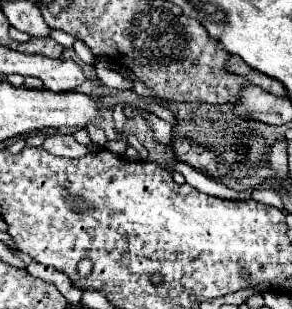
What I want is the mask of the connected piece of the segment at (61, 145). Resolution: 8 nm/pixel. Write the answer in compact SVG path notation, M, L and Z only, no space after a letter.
M56 133L56 135L48 135L42 143L42 149L50 151L52 155L58 157L70 157L70 159L78 159L78 157L86 157L90 153L94 153L98 149L98 145L80 145L74 141L74 137L70 133Z

